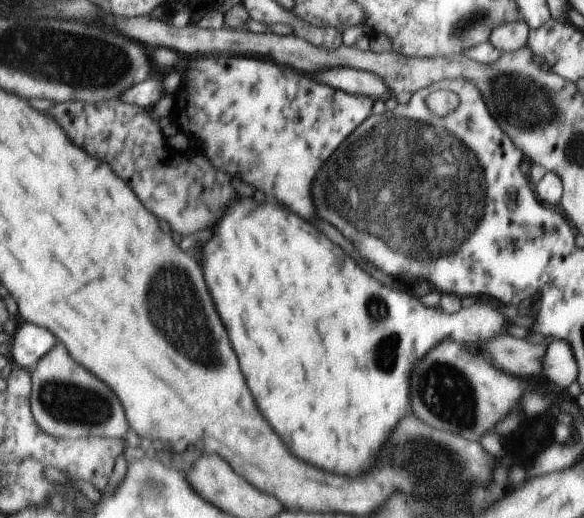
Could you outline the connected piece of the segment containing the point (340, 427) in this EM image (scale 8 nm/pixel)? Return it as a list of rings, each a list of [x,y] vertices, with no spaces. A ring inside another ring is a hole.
[[[251,197],[233,199],[227,205],[225,215],[215,223],[213,239],[201,245],[201,269],[205,269],[209,293],[213,293],[217,309],[221,309],[221,321],[225,321],[225,325],[229,325],[229,333],[233,333],[233,345],[237,345],[237,353],[241,353],[241,369],[249,373],[249,385],[253,385],[253,393],[257,393],[257,401],[261,401],[261,413],[265,413],[265,417],[273,421],[273,429],[277,429],[277,433],[281,433],[281,437],[285,437],[285,441],[293,445],[297,457],[309,461],[311,465],[321,465],[321,469],[329,469],[331,473],[359,475],[371,467],[383,441],[387,441],[393,427],[409,413],[407,405],[412,403],[413,374],[439,341],[443,341],[445,337],[457,337],[457,341],[479,345],[489,341],[489,337],[493,339],[505,333],[509,327],[507,317],[501,315],[497,307],[489,307],[489,303],[475,303],[469,309],[463,308],[459,313],[451,315],[426,307],[409,293],[379,283],[369,273],[365,273],[351,257],[347,257],[339,245],[327,239],[325,233],[321,233],[317,227],[309,225],[301,217],[289,213],[283,205],[275,201],[257,203]]]

